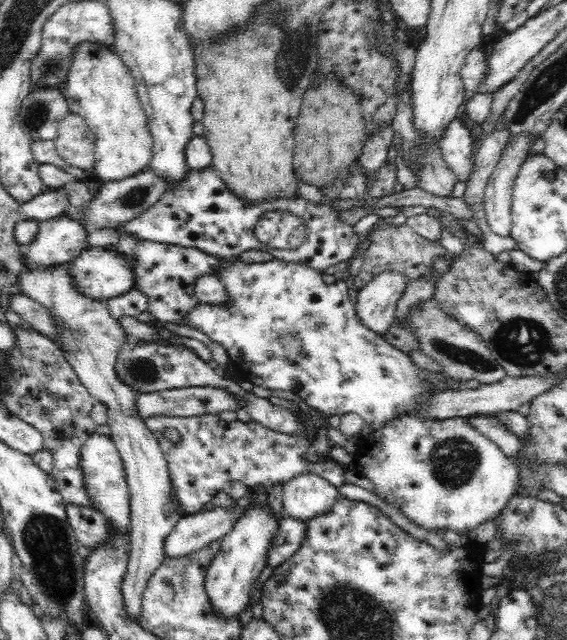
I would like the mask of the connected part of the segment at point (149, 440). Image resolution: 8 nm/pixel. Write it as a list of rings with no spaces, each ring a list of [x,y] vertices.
[[[25,248],[19,250],[21,261],[23,261],[23,270],[17,274],[16,284],[19,291],[27,298],[39,303],[45,307],[45,311],[49,311],[55,327],[57,327],[57,336],[53,338],[53,342],[59,346],[61,353],[65,355],[67,363],[71,365],[75,377],[81,381],[81,385],[89,391],[93,403],[98,402],[106,408],[107,425],[110,428],[108,436],[120,454],[123,461],[124,471],[126,474],[127,485],[129,486],[130,495],[130,514],[131,514],[131,530],[129,530],[131,550],[129,552],[128,568],[121,582],[121,595],[123,595],[123,609],[129,615],[129,619],[136,624],[141,622],[142,596],[145,586],[155,570],[159,568],[164,560],[163,540],[166,535],[174,528],[174,525],[182,518],[182,514],[178,512],[180,508],[172,496],[169,482],[169,467],[165,463],[165,457],[161,453],[158,445],[157,437],[150,431],[150,428],[144,423],[144,419],[136,412],[136,402],[139,393],[117,376],[116,358],[118,357],[121,347],[125,343],[132,341],[128,332],[119,320],[110,313],[107,300],[95,300],[90,296],[85,296],[81,290],[77,289],[76,281],[68,273],[69,263],[53,264],[53,266],[41,266],[41,268],[29,268],[24,264]]]

